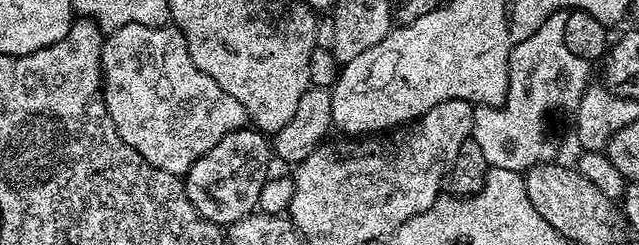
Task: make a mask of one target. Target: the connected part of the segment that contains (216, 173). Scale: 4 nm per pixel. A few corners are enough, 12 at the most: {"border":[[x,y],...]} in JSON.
{"border":[[245,125],[194,161],[184,188],[230,225],[259,208],[273,159]]}

